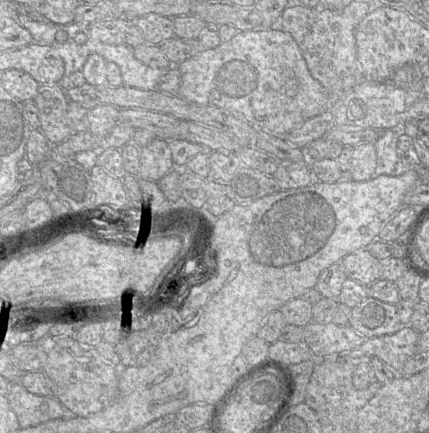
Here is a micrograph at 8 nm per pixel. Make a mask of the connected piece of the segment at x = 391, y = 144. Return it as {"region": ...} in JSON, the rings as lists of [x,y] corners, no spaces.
{"region":[[[401,128],[384,130],[374,143],[377,152],[377,168],[374,176],[400,175],[406,168],[406,160],[398,151],[398,139],[404,134]]]}

